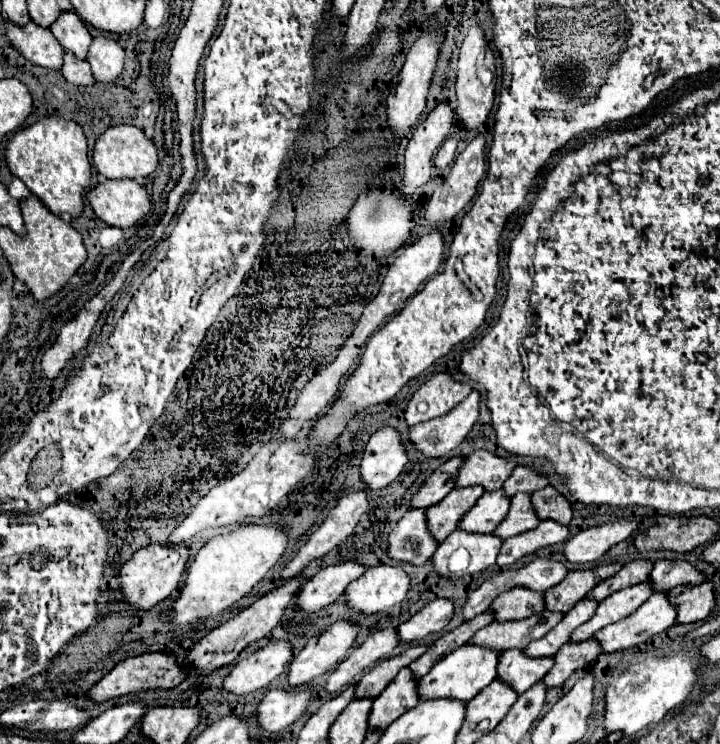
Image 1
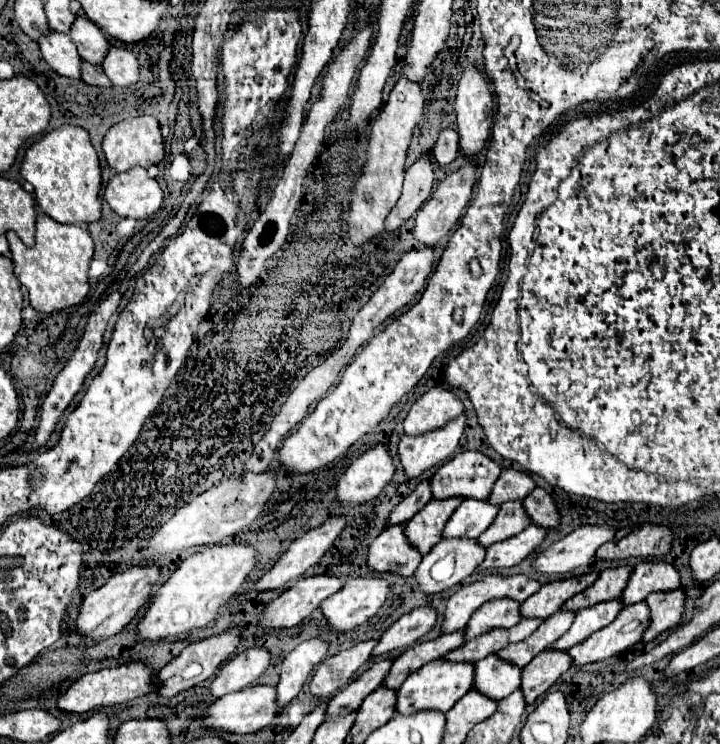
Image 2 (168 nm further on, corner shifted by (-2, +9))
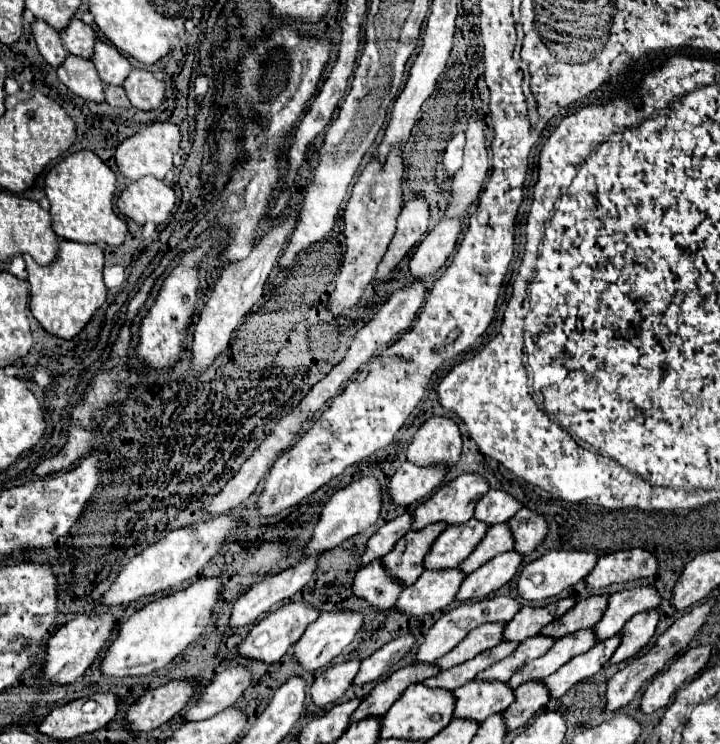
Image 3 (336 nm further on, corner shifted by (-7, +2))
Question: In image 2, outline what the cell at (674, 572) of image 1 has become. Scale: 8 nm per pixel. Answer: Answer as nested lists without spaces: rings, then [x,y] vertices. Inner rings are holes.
[[[646,561],[638,563],[632,569],[632,575],[628,579],[628,585],[624,587],[620,599],[622,605],[634,605],[638,601],[644,601],[648,593],[666,593],[680,587],[680,575],[676,567],[662,561]]]

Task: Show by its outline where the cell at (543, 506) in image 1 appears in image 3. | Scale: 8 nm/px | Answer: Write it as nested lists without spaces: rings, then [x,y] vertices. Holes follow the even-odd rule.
[[[521,508],[509,522],[515,538],[515,550],[521,554],[531,554],[533,548],[537,548],[545,536],[547,536],[547,520],[543,514],[531,510],[531,508]]]

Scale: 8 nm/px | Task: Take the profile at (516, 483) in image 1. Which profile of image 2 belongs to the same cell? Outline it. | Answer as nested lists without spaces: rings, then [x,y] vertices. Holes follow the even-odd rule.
[[[504,469],[486,501],[494,505],[502,505],[506,501],[522,501],[534,487],[534,481],[526,473]]]

